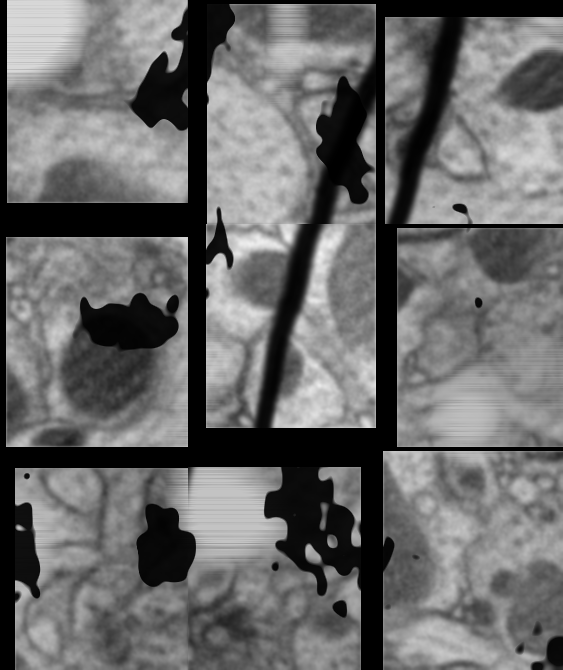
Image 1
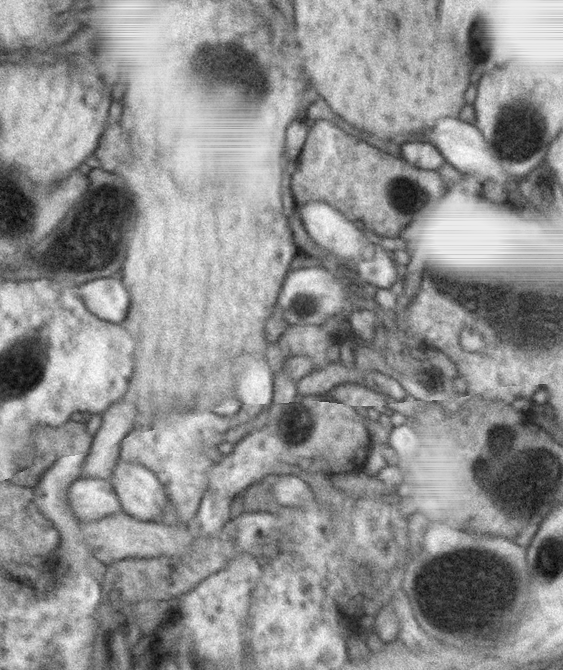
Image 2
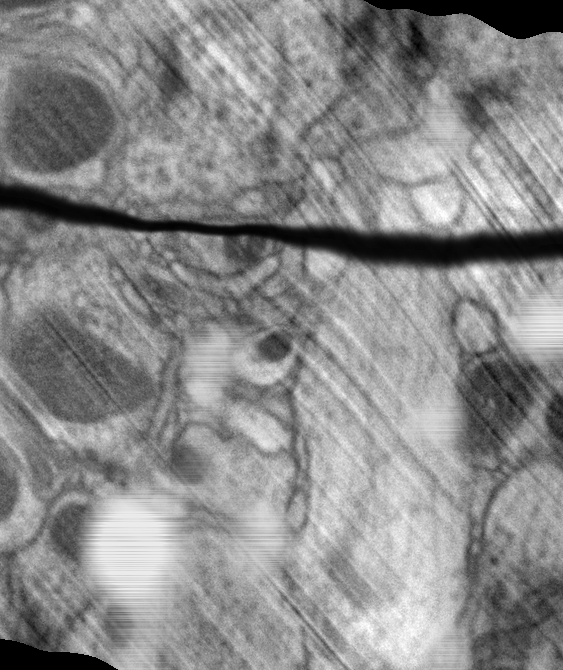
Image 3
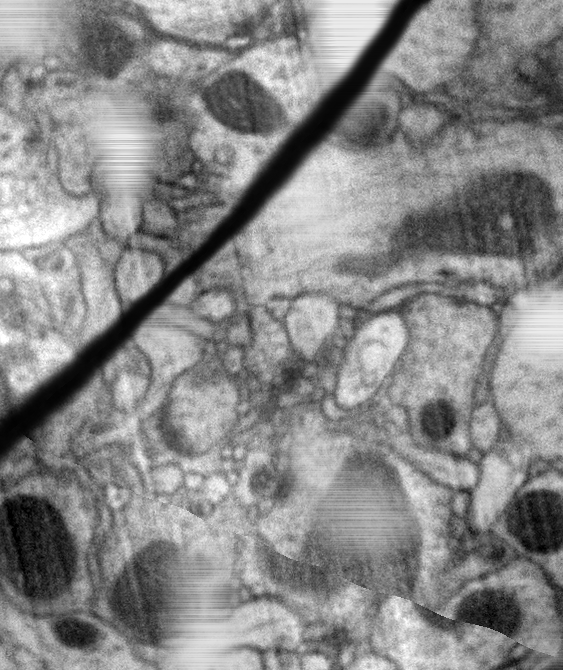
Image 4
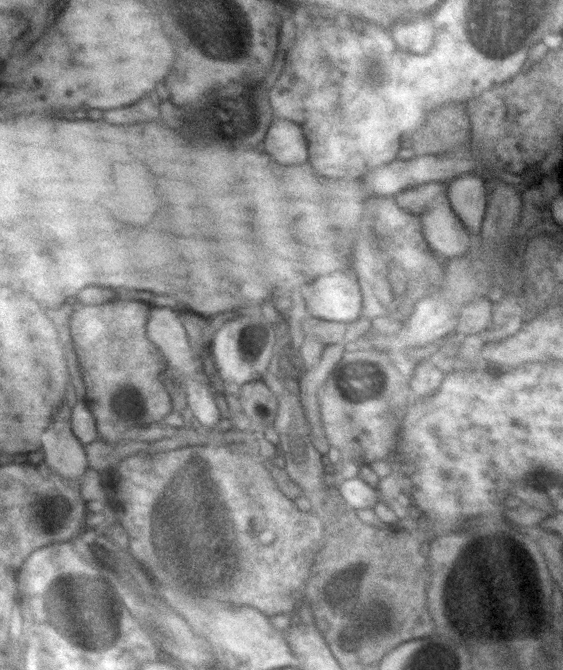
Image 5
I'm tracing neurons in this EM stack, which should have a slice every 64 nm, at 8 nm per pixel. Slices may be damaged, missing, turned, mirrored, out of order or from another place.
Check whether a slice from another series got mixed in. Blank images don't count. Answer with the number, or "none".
none

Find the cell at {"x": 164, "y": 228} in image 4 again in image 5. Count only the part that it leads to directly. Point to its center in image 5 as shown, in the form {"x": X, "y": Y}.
{"x": 411, "y": 201}

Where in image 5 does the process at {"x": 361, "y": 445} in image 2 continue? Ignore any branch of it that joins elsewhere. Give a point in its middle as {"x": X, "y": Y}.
{"x": 363, "y": 400}

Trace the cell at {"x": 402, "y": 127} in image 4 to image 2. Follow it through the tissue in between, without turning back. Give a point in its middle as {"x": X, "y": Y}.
{"x": 112, "y": 150}

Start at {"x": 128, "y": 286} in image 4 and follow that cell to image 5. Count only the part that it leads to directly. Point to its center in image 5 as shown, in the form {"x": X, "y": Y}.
{"x": 442, "y": 230}

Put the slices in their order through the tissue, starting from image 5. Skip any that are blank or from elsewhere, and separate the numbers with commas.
5, 3, 2, 1, 4

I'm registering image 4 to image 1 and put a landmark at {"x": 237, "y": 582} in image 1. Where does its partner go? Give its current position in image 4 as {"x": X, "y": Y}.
{"x": 284, "y": 335}

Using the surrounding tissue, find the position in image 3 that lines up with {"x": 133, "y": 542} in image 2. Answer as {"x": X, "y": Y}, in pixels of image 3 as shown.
{"x": 397, "y": 150}

